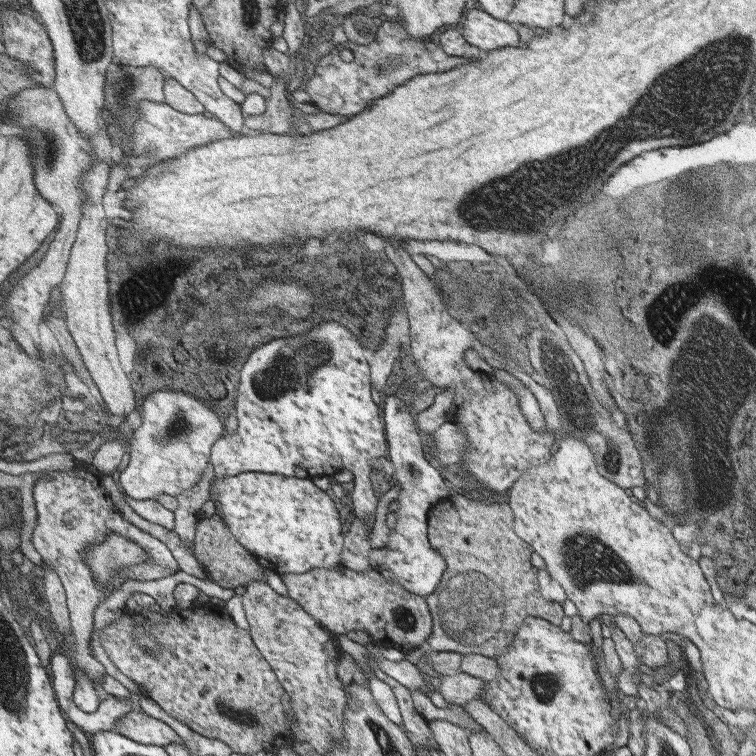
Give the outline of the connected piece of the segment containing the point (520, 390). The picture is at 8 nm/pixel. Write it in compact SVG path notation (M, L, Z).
M496 369L493 373L495 379L500 380L505 384L505 387L509 387L509 391L513 391L517 395L517 399L520 402L520 407L523 409L524 418L531 424L532 430L537 433L545 433L546 422L544 421L543 413L539 410L539 404L537 400L533 398L533 394L517 380L513 378L509 372L505 372L502 369Z

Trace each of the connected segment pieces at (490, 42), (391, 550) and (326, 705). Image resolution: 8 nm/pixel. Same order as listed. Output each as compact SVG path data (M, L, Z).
M469 9L461 21L459 32L467 44L477 47L481 52L519 44L517 32L511 28L511 24L492 18L483 9Z
M391 388L387 392L383 406L385 423L385 442L389 444L389 460L395 471L392 483L401 487L399 495L393 500L397 504L396 517L393 527L389 529L389 541L384 546L387 548L385 564L382 565L396 577L403 590L409 593L417 593L425 597L437 588L439 578L446 569L446 564L441 555L431 548L427 538L428 512L441 498L449 496L449 489L443 480L439 478L439 472L431 468L423 458L423 446L419 440L417 425L413 422L413 416L407 412L407 406L391 396Z
M265 581L248 583L242 600L259 655L268 660L291 700L296 717L293 738L308 742L319 754L326 754L343 736L341 726L347 704L343 686L335 674L335 664L339 662L337 644L333 644L327 629L303 610L297 601L275 593Z

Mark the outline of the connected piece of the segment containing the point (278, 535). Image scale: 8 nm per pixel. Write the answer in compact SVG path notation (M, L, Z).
M245 472L239 476L218 478L215 475L210 486L211 500L216 512L226 522L237 540L254 554L256 561L277 575L285 573L303 574L313 568L336 568L343 546L339 514L323 490L319 490L310 479L285 477L280 474Z

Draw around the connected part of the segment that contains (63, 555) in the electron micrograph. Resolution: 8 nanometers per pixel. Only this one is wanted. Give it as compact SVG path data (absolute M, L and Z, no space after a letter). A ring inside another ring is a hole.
M72 467L68 471L51 472L44 480L37 480L33 492L37 500L39 510L39 526L35 528L33 546L43 554L43 563L53 567L61 577L67 591L70 617L72 620L73 651L69 655L65 653L51 656L50 671L53 674L53 686L56 686L57 698L69 718L83 732L89 732L92 736L97 732L113 731L118 719L132 711L132 707L140 707L138 693L134 686L128 698L116 698L110 694L99 704L99 710L87 712L81 710L75 702L76 689L75 671L85 671L96 683L101 684L101 677L105 676L106 666L101 664L93 655L92 634L96 624L95 615L97 607L107 598L112 589L117 589L127 579L133 580L159 580L179 570L179 564L169 550L167 544L144 532L141 528L127 522L121 512L118 512L115 501L110 500L108 493L100 483L99 474L93 474L89 470ZM59 482L59 488L67 494L80 494L79 496L55 496L55 486ZM42 490L47 490L47 496L42 495ZM109 533L125 535L133 539L143 550L148 552L148 560L134 566L126 566L114 582L101 586L96 582L91 567L86 563L89 547L102 543Z

